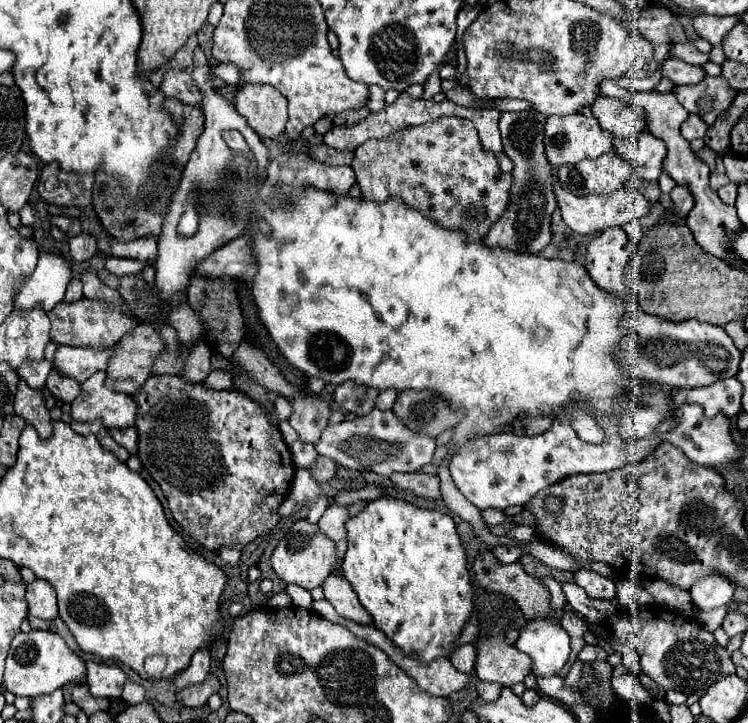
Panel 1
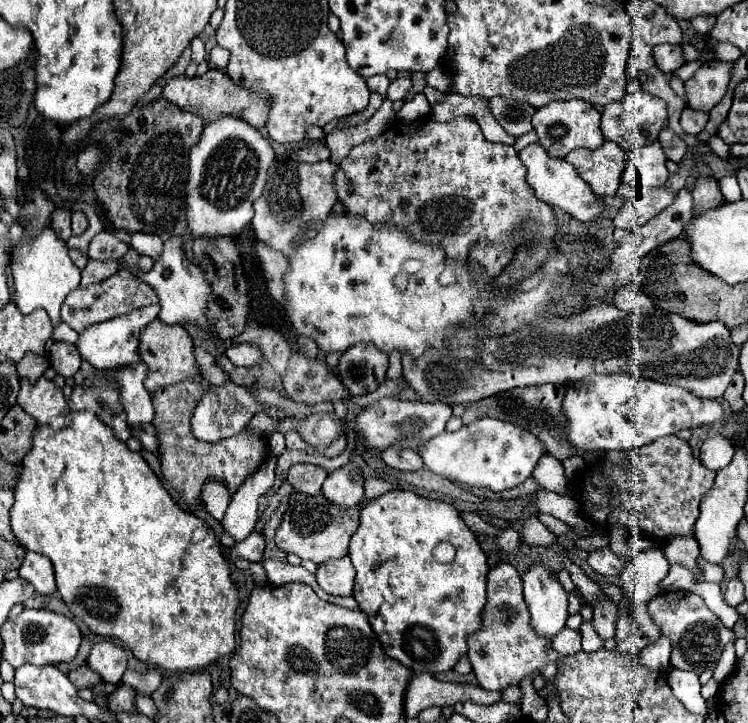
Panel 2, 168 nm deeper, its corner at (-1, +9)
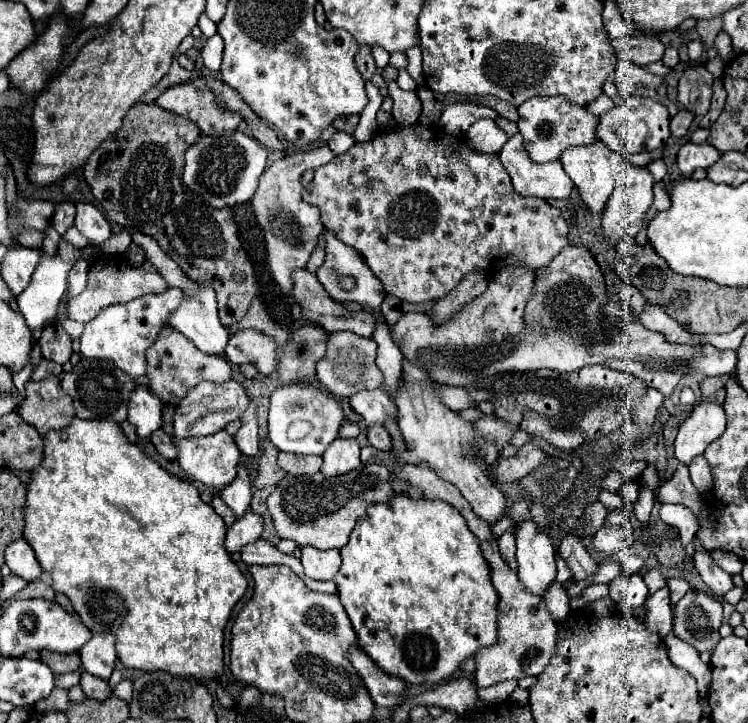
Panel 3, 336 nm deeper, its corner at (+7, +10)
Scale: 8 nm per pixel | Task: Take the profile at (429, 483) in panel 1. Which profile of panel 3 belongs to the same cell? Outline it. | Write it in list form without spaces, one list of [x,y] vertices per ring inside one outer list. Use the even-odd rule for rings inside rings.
[[[378,424],[370,426],[370,428],[368,428],[368,442],[370,442],[376,450],[386,450],[386,452],[392,450],[390,434],[388,434],[388,430],[386,430],[384,426],[378,426]]]

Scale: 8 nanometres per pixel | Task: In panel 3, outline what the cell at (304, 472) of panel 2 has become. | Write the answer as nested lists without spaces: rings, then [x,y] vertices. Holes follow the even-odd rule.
[[[280,452],[278,466],[288,474],[316,474],[322,466],[322,456],[302,456]]]

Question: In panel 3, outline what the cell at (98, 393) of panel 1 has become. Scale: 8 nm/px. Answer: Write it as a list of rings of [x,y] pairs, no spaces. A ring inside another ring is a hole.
[[[138,386],[128,404],[128,422],[136,428],[140,440],[148,440],[162,426],[164,402],[148,386]]]

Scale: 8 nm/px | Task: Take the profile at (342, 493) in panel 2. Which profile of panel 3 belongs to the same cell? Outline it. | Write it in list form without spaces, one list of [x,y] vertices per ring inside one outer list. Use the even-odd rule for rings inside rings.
[[[336,438],[324,452],[322,472],[326,476],[340,476],[360,466],[360,444],[356,438]]]

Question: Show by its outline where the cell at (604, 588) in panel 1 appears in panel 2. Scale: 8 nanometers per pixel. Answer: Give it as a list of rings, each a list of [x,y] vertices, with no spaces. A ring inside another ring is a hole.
[[[608,547],[600,549],[600,551],[592,551],[588,555],[588,565],[598,575],[604,575],[604,577],[614,577],[614,575],[618,575],[618,573],[624,571],[624,563]]]

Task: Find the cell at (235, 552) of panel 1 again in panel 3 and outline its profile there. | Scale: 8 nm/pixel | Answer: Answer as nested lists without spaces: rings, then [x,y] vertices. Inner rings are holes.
[[[238,464],[238,478],[232,484],[228,484],[224,490],[220,490],[220,496],[234,510],[236,516],[244,514],[250,508],[252,490],[250,490],[250,478],[244,464]]]

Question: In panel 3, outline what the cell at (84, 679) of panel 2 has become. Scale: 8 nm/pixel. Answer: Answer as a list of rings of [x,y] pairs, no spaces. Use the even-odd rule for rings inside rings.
[[[42,650],[42,652],[40,652],[40,660],[42,660],[54,674],[80,670],[80,658],[78,658],[78,654],[58,654],[58,652],[50,652],[50,650]]]

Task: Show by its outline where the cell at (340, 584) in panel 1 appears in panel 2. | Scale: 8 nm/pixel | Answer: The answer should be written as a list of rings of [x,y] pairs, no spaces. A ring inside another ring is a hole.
[[[348,555],[338,561],[328,561],[320,565],[316,579],[318,579],[318,585],[330,595],[338,595],[338,597],[354,595],[356,573],[354,573],[354,567]]]

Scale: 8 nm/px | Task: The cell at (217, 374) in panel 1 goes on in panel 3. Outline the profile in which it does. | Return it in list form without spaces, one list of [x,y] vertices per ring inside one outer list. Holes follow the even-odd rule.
[[[258,330],[236,332],[226,346],[226,360],[230,364],[254,364],[260,374],[272,374],[278,364],[278,344],[272,336]]]

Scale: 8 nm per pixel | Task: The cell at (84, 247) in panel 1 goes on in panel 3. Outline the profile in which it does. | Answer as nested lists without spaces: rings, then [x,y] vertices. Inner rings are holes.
[[[60,202],[50,218],[50,226],[62,236],[70,226],[74,226],[74,216],[76,216],[76,208],[72,202]]]

